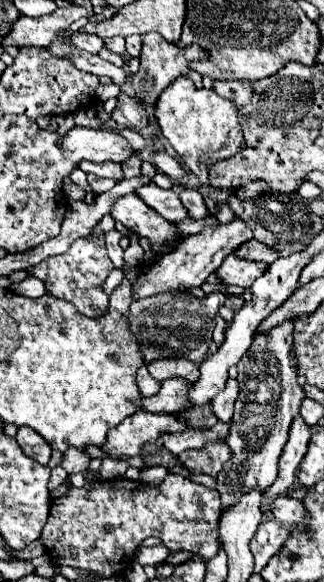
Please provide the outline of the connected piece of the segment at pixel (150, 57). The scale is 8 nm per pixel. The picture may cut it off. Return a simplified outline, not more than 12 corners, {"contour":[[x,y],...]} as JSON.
{"contour":[[157,32],[143,36],[135,98],[155,106],[179,76],[201,88],[191,60],[207,58],[199,46],[179,48]]}

